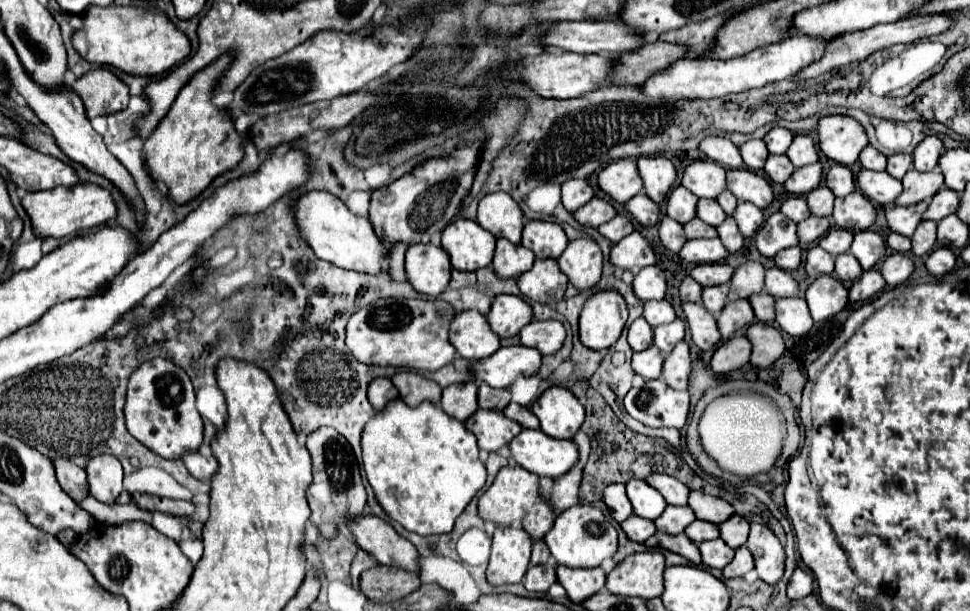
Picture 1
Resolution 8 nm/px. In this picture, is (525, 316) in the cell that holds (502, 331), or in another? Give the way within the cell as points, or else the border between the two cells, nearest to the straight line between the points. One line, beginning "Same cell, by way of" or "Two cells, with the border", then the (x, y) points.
Same cell, by way of (502, 329), (514, 314)

